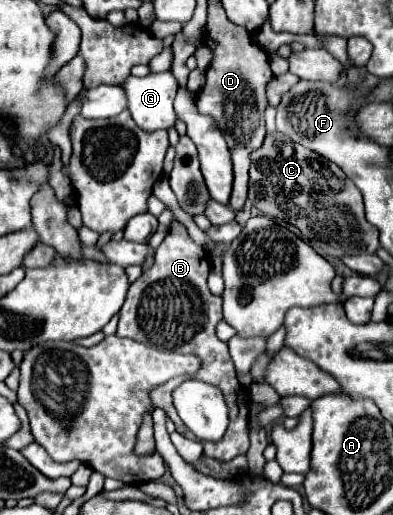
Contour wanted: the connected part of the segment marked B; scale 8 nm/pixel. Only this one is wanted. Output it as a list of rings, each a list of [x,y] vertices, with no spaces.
[[[173,221],[167,237],[155,251],[155,263],[151,269],[129,287],[127,299],[121,307],[121,319],[117,327],[119,337],[129,337],[149,347],[177,353],[193,353],[201,357],[203,365],[195,379],[211,383],[221,389],[225,403],[229,407],[229,427],[221,441],[209,443],[201,441],[203,453],[213,459],[229,461],[249,449],[249,409],[251,399],[247,389],[243,389],[235,377],[235,367],[227,349],[227,343],[219,341],[215,335],[221,315],[221,299],[215,297],[207,287],[209,275],[209,255],[203,247],[191,241],[187,229]]]

